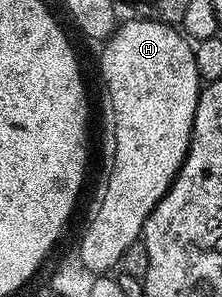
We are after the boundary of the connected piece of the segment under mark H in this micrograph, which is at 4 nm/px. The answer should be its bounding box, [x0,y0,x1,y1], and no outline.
[78,17,202,273]

